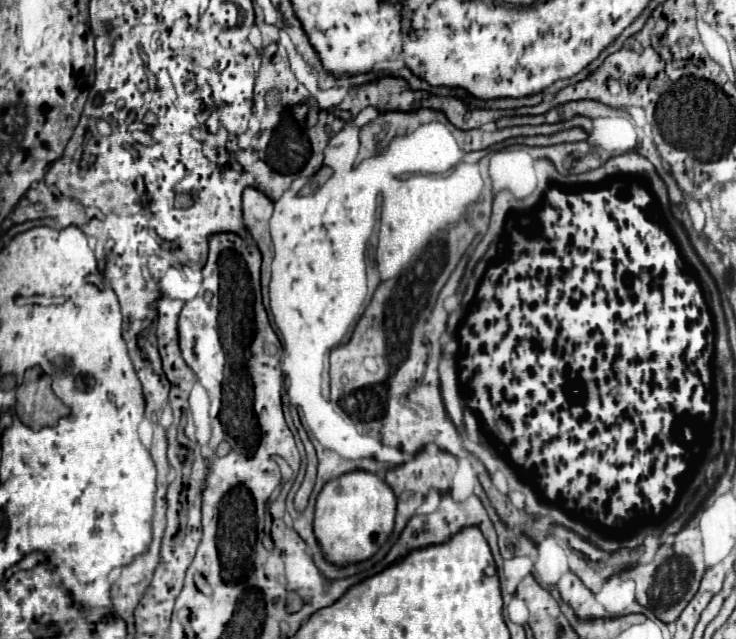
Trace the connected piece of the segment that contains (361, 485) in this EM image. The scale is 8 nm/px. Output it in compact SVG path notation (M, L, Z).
M362 469L348 471L328 481L316 499L316 539L324 545L328 561L336 561L336 565L364 561L372 557L388 539L394 527L394 513L396 495L382 477Z

